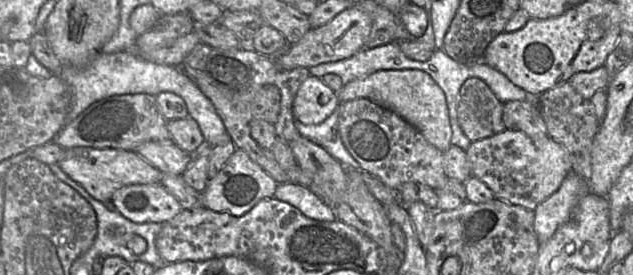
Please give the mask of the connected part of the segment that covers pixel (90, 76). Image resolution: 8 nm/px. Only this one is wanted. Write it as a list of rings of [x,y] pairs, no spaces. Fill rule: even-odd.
[[[101,51],[86,67],[63,66],[58,75],[68,85],[71,94],[66,123],[76,119],[91,104],[106,97],[138,93],[156,96],[161,92],[172,92],[185,101],[188,116],[198,123],[208,147],[232,141],[212,102],[179,67],[149,62],[124,51],[112,54]]]

